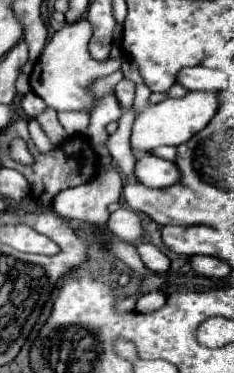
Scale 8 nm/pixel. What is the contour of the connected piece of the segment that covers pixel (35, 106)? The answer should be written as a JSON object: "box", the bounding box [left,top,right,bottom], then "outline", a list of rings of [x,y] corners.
{"box":[22,93,46,117],"outline":[[[26,93],[24,99],[22,99],[22,109],[24,109],[24,113],[26,113],[28,117],[36,117],[36,115],[40,115],[40,113],[46,109],[46,103],[44,103],[38,95]]]}

